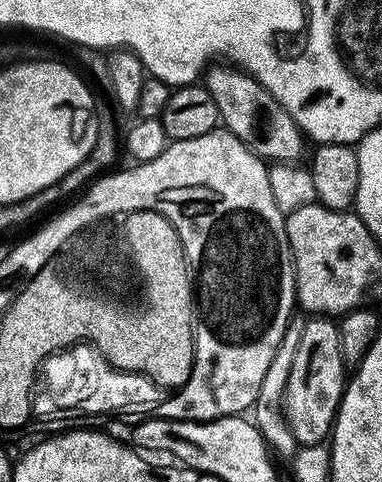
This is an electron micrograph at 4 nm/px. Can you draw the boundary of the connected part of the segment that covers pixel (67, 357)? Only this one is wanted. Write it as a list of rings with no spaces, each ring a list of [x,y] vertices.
[[[77,345],[72,351],[65,347],[55,352],[55,359],[45,367],[45,381],[41,397],[37,399],[37,409],[49,411],[86,411],[89,415],[101,415],[104,411],[121,411],[124,407],[141,407],[144,403],[156,405],[163,399],[159,387],[152,383],[151,377],[127,377],[111,375],[111,365],[101,359],[95,349]]]

